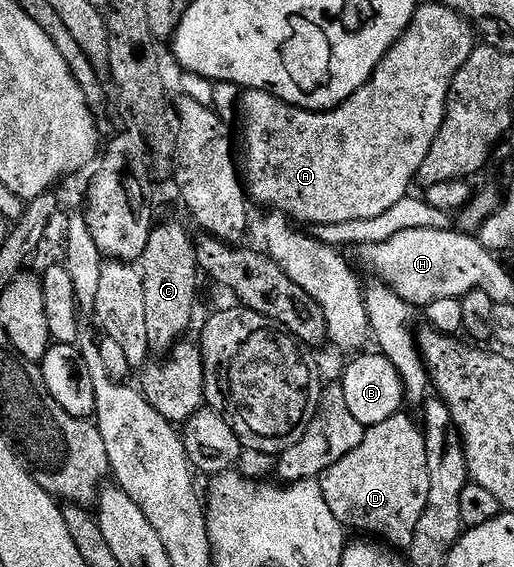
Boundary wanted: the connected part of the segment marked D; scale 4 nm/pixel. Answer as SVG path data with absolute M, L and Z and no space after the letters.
M396 413L391 419L372 426L366 432L363 443L359 443L351 455L343 455L343 459L330 467L319 481L323 499L327 507L331 507L331 515L335 515L340 525L349 531L358 529L361 532L358 534L372 535L401 551L408 550L415 539L415 527L419 527L419 519L423 519L423 511L427 507L427 491L431 491L425 435L422 426L418 422L416 425L407 413Z

